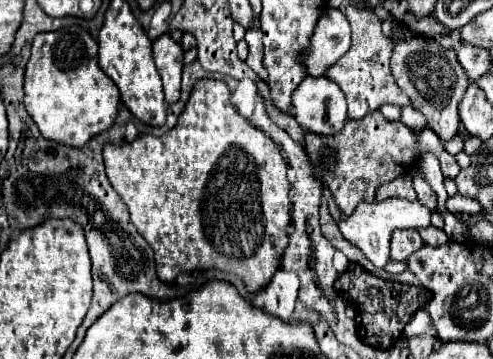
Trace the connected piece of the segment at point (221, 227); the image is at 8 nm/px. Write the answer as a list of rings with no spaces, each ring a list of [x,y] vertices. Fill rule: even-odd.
[[[200,79],[196,81],[192,95],[184,107],[184,111],[180,113],[174,129],[170,129],[168,133],[164,133],[162,137],[154,137],[154,135],[140,135],[136,141],[124,143],[124,145],[106,145],[104,147],[104,165],[106,165],[106,175],[110,179],[110,185],[116,189],[116,193],[124,199],[132,223],[138,229],[138,233],[152,245],[154,249],[154,261],[156,261],[156,273],[160,277],[160,281],[164,283],[174,283],[180,271],[194,271],[194,269],[220,269],[220,271],[228,271],[238,275],[246,289],[250,293],[264,289],[270,283],[270,277],[278,271],[280,267],[280,259],[284,249],[288,247],[288,233],[286,227],[290,225],[290,181],[286,177],[288,171],[288,163],[284,161],[284,157],[280,155],[280,149],[274,145],[274,141],[270,141],[270,137],[266,137],[260,129],[252,127],[240,113],[238,109],[230,103],[230,89],[224,81],[214,81],[214,79]]]

